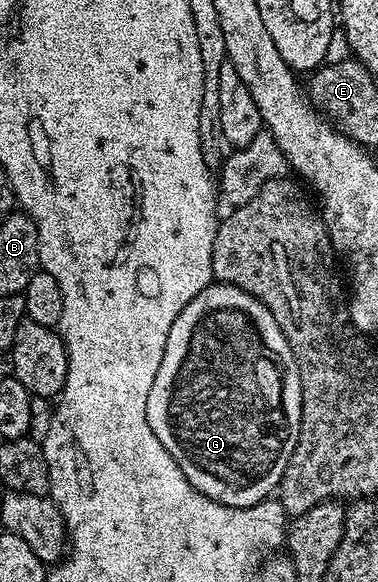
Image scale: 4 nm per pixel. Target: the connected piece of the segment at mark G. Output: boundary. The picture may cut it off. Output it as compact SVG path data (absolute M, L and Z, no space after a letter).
M214 282L212 285L203 288L203 290L186 305L183 309L183 313L179 313L179 317L175 317L175 325L171 325L171 333L167 333L167 349L163 349L163 361L159 365L159 373L155 373L155 382L151 384L151 393L147 393L147 425L151 425L151 433L155 433L155 437L159 437L159 441L163 441L163 449L167 449L167 453L171 453L171 457L175 457L175 461L179 465L179 469L183 469L187 481L191 481L191 485L195 485L195 489L199 489L199 493L203 493L207 497L211 497L216 503L222 503L228 507L254 507L256 503L262 503L264 499L270 498L270 496L278 490L283 473L287 469L287 461L291 461L291 453L297 444L300 424L301 378L299 377L299 369L297 368L295 357L291 353L291 345L287 341L287 337L283 337L283 329L279 329L275 317L271 317L269 310L267 310L258 299L251 297L243 289L218 282Z

